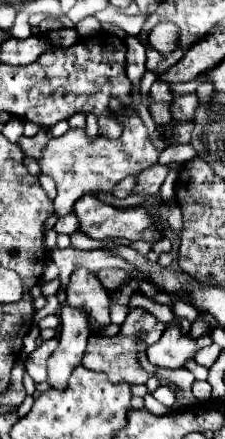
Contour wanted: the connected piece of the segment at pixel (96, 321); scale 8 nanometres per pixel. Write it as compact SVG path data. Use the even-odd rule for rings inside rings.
M77 269L67 285L67 303L89 315L89 331L99 333L111 323L109 319L109 293L97 281L95 273Z

